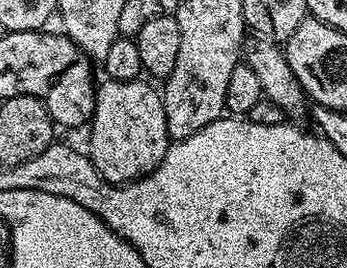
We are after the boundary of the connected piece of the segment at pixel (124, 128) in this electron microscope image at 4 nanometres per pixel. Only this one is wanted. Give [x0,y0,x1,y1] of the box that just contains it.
[87,77,170,184]

